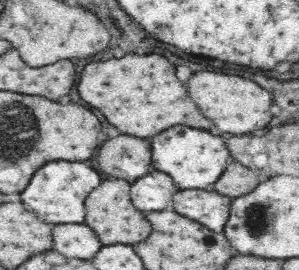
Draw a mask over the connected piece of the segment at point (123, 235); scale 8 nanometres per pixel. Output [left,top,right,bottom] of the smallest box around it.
[86,180,150,244]

